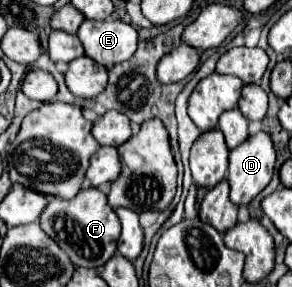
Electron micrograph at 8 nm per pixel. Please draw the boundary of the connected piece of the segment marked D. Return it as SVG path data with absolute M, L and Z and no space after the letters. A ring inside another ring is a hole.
M256 132L248 136L240 146L230 150L230 200L238 206L248 204L260 194L274 172L276 150L268 132Z

